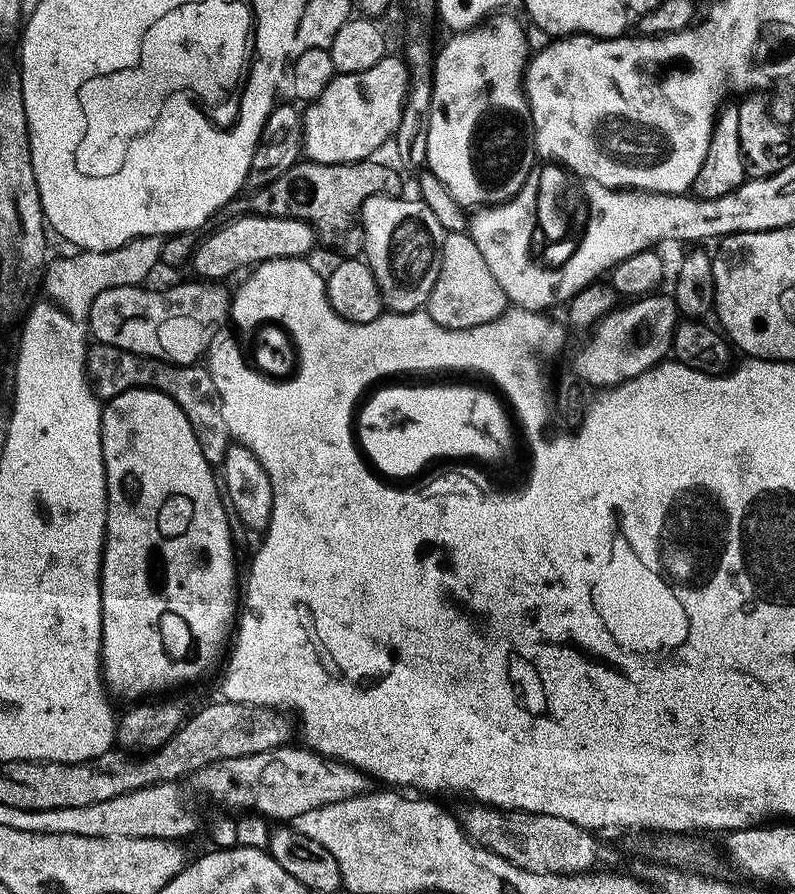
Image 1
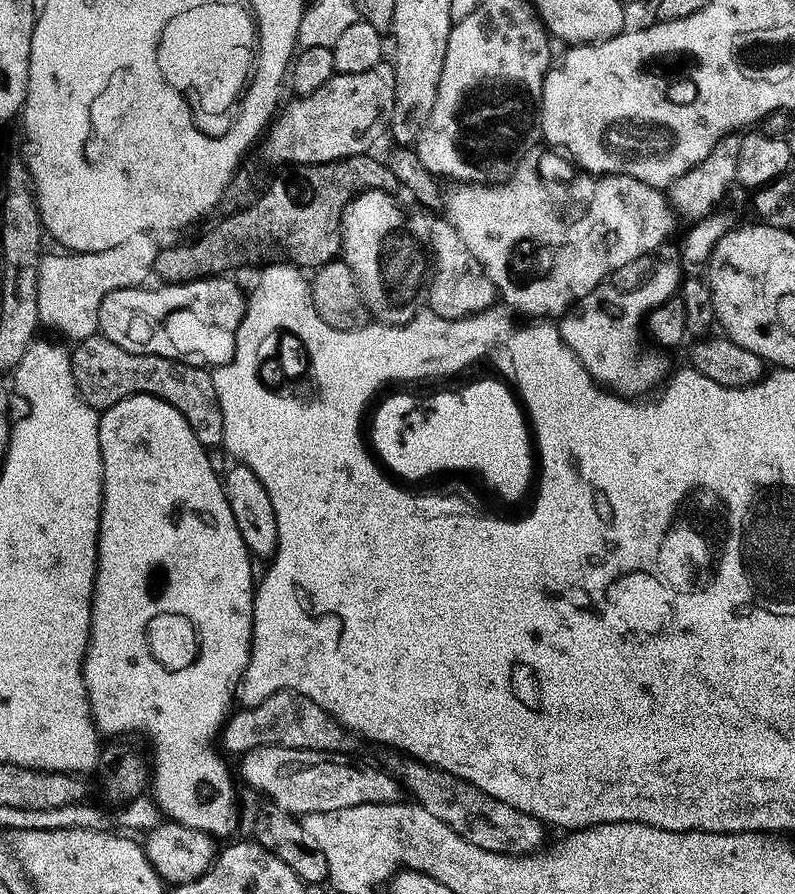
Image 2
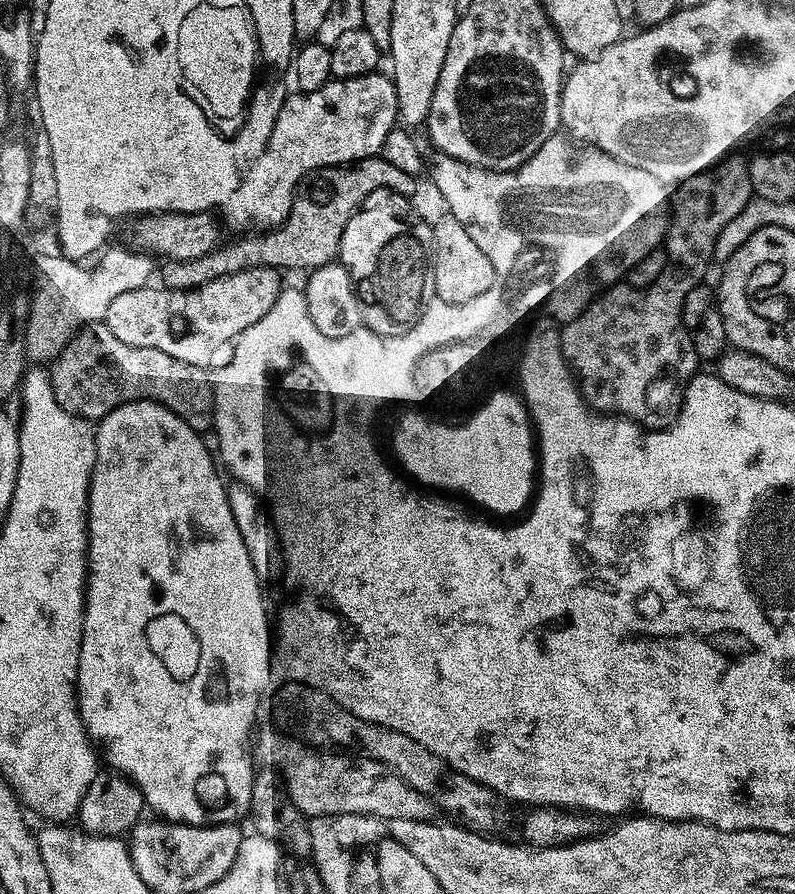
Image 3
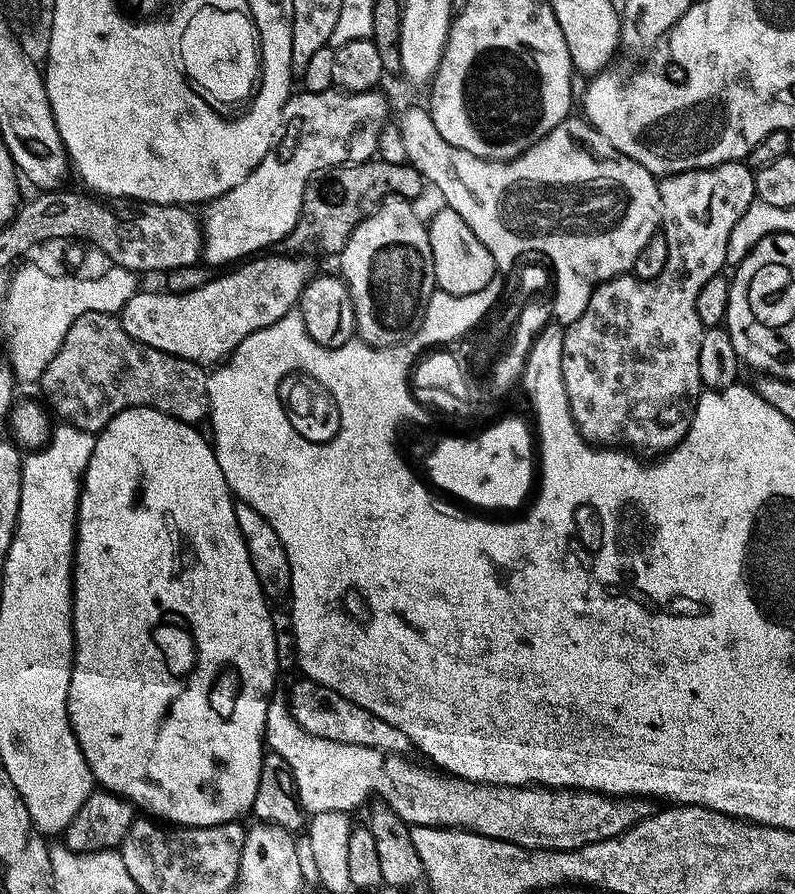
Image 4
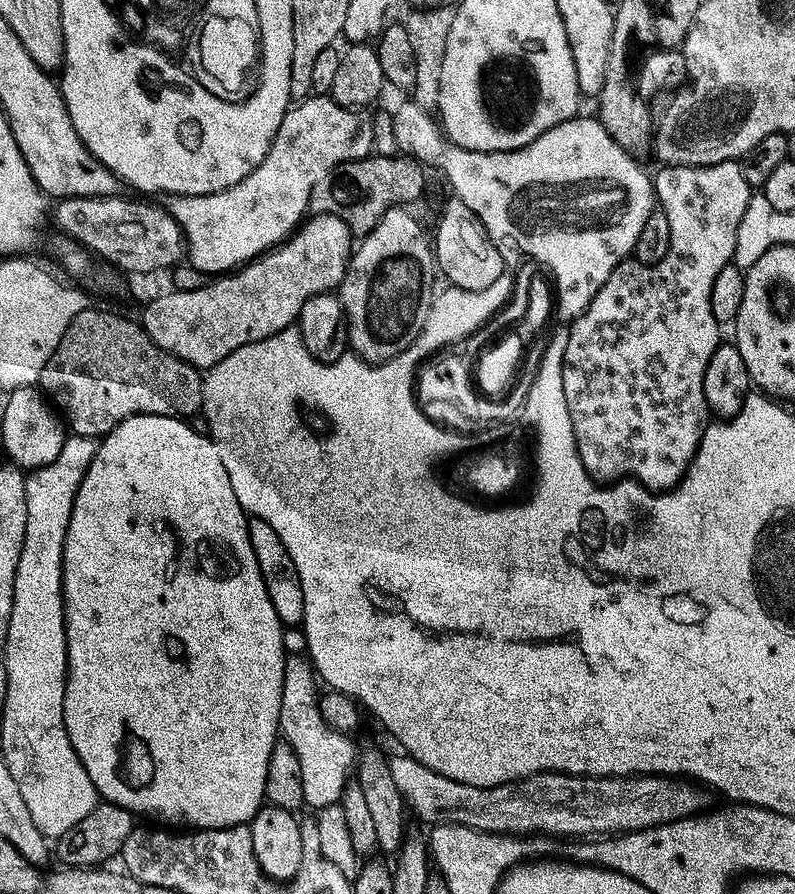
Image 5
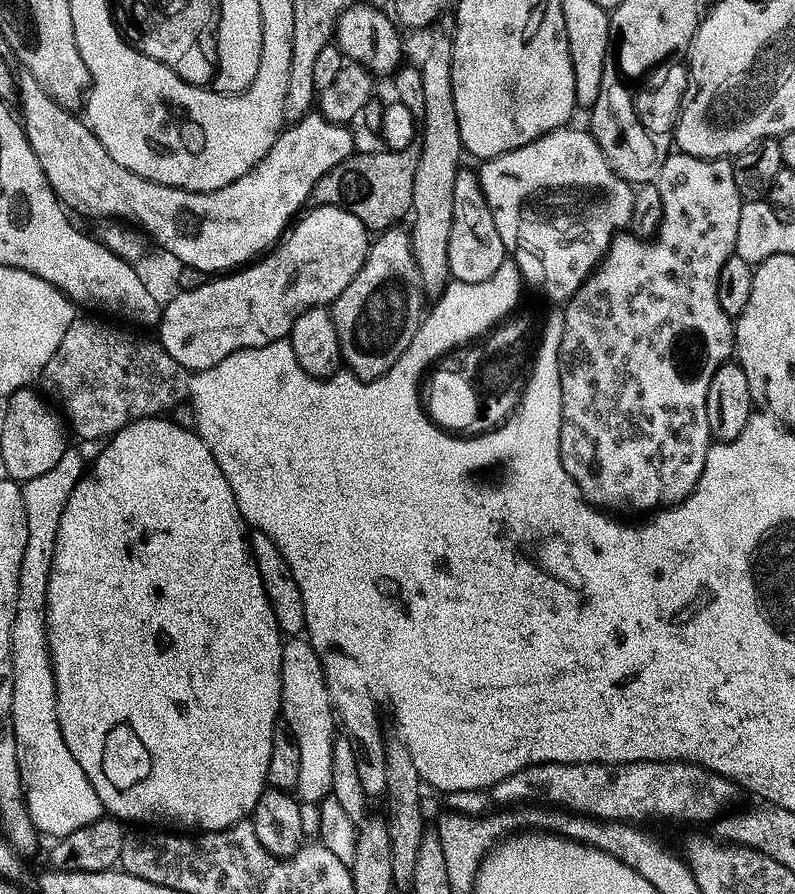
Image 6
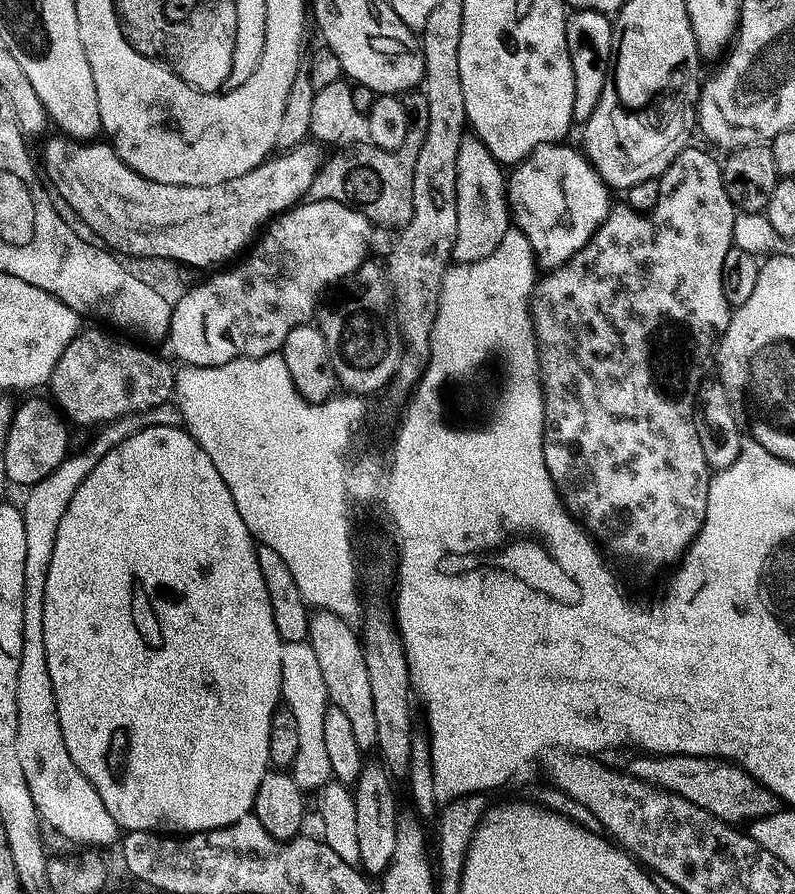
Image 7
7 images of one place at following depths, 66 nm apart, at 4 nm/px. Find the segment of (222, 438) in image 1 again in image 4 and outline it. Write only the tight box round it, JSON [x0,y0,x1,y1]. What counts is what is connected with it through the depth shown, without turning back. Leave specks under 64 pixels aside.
[38,314,212,434]

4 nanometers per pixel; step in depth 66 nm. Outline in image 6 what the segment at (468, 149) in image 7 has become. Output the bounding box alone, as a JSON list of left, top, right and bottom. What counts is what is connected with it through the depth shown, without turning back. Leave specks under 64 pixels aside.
[450,170,509,284]

